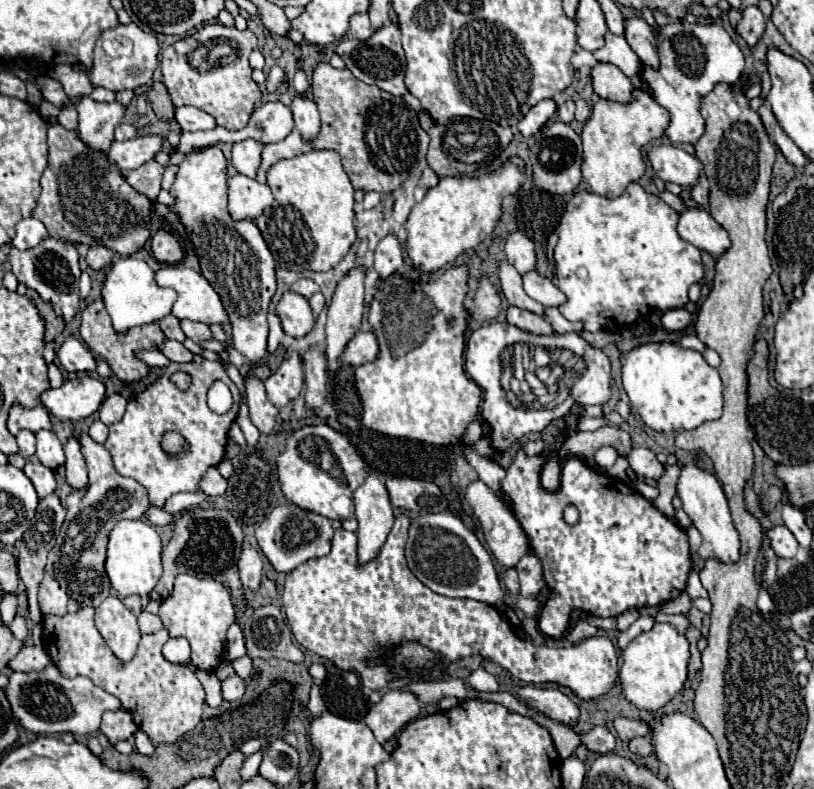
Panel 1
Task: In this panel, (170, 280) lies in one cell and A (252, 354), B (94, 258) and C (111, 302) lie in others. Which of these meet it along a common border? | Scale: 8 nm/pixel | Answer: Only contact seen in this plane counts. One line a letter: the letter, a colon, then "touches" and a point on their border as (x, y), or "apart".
A: touches (217, 293)
B: apart
C: touches (169, 287)

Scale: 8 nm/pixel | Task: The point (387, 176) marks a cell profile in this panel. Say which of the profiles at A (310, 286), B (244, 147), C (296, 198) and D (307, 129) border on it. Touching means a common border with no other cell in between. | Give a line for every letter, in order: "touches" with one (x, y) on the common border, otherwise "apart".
A: apart
B: touches (260, 161)
C: touches (316, 149)
D: touches (320, 126)

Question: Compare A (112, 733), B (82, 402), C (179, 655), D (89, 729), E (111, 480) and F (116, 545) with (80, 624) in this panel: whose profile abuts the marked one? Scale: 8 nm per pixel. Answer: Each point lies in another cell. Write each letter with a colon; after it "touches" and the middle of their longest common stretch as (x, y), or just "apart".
A: touches (132, 717)
B: apart
C: touches (161, 651)
D: touches (91, 681)
E: touches (68, 613)
F: apart

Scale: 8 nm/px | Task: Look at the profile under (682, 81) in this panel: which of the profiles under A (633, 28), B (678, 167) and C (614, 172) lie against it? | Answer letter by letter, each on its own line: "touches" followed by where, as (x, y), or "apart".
A: touches (658, 58)
B: touches (674, 144)
C: touches (665, 109)

